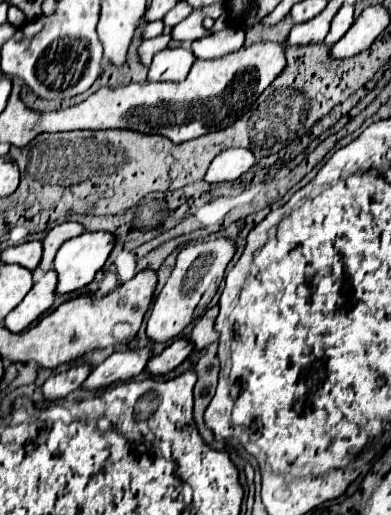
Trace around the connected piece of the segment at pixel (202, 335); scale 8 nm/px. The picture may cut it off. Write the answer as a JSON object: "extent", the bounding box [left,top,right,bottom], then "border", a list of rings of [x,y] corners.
{"extent":[191,306,219,350],"border":[[[213,306],[213,308],[209,308],[209,310],[203,314],[203,318],[195,324],[195,328],[193,328],[193,332],[191,332],[191,342],[195,344],[197,350],[209,346],[211,342],[215,342],[215,340],[219,338],[219,334],[215,332],[215,318],[217,318],[217,314],[219,314],[219,306]]]}

